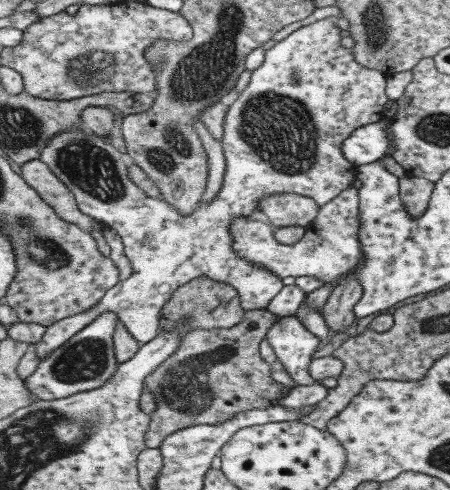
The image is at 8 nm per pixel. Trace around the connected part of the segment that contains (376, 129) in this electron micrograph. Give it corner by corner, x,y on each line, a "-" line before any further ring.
383,118
374,123
370,123
360,128
354,129
349,135
348,138
345,138
341,142
342,155
346,161
352,163
354,168
361,166
362,164
367,164
374,162
376,160
382,159
386,154
386,133
384,133
384,126
388,127
389,120

